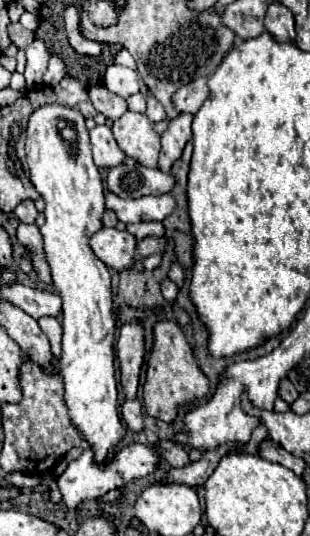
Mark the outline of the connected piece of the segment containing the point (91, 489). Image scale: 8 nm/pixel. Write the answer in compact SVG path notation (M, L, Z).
M144 444L124 446L116 452L110 452L104 464L98 464L94 460L92 448L84 448L82 456L72 460L68 464L68 468L64 470L64 474L58 476L58 488L60 488L62 498L68 504L68 508L76 508L84 500L94 500L98 496L104 496L108 490L120 488L136 478L152 474L158 466L158 460L160 460L160 444L156 444L156 446L144 446Z

